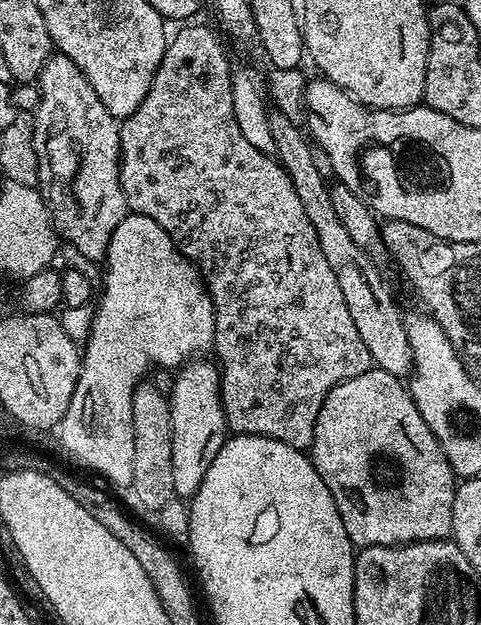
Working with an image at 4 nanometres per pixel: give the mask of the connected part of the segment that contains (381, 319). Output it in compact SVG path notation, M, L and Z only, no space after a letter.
M277 110L270 112L268 126L272 130L272 142L277 159L282 169L290 176L296 194L300 194L300 206L304 206L304 214L308 214L308 222L316 230L316 238L320 238L320 250L324 250L324 258L328 258L328 266L332 266L332 274L336 274L336 283L344 293L344 303L348 305L348 314L352 314L352 322L356 322L356 330L364 346L368 346L371 361L383 368L388 374L399 378L411 375L414 359L412 346L408 342L406 322L378 268L371 257L356 242L348 230L344 230L344 222L336 214L336 206L332 206L328 181L320 176L312 162L312 144L304 135L303 129L293 124L291 117Z

